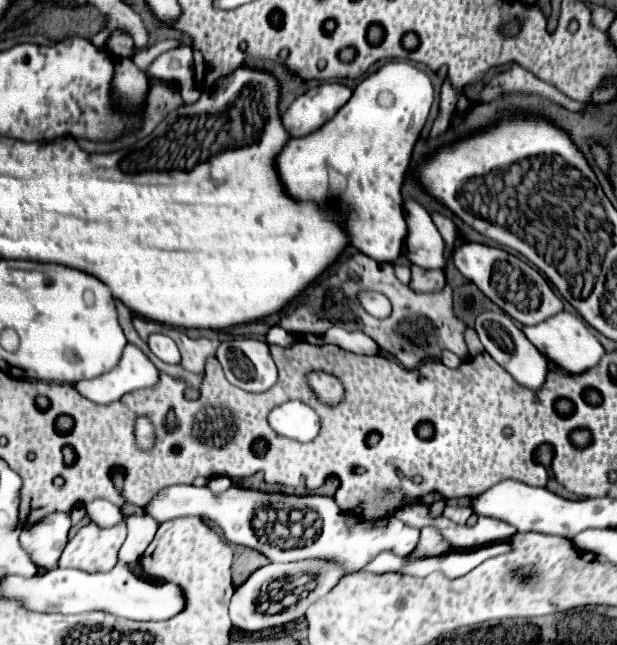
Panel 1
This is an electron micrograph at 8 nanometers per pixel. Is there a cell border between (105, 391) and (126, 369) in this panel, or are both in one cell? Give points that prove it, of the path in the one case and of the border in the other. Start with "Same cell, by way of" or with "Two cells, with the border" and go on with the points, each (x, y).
Same cell, by way of (110, 391)

